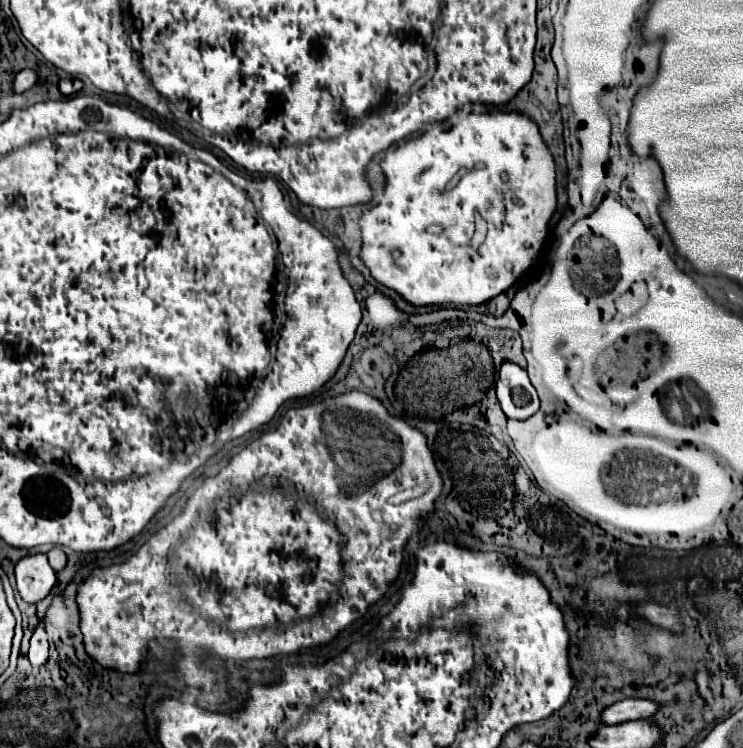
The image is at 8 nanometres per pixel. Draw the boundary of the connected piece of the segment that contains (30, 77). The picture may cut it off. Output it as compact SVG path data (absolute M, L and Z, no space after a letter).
M22 69L16 77L14 77L14 91L22 93L28 91L30 87L34 87L34 83L38 81L38 73L34 69Z

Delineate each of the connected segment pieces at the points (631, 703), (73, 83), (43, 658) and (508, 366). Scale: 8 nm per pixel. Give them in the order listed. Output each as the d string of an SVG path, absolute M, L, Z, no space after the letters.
M624 699L620 703L614 703L602 711L602 721L606 725L616 725L624 721L634 721L634 719L648 719L652 717L660 705L650 699Z
M63 79L59 83L59 90L65 96L70 96L80 92L83 88L83 83L79 79Z
M40 625L36 627L36 631L30 639L28 659L30 659L32 667L42 667L48 661L48 637L46 637L46 631Z
M506 361L500 367L500 375L496 381L498 401L508 419L524 421L538 411L538 395L532 387L528 373L520 369L516 363Z

